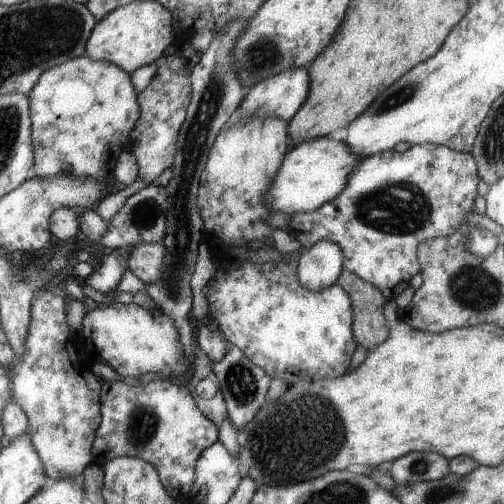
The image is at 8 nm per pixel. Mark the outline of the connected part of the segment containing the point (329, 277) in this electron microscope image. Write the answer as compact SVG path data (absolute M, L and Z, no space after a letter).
M318 241L303 252L298 262L298 277L310 291L321 291L338 282L342 272L342 248L330 241Z

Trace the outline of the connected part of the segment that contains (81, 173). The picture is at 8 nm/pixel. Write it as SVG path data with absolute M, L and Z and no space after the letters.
M88 56L52 67L40 76L35 88L27 95L30 103L31 137L34 144L34 170L37 177L48 178L70 173L77 177L96 179L106 176L106 164L118 158L122 142L131 134L134 124L139 122L138 96L130 82L127 71L114 63L90 60Z

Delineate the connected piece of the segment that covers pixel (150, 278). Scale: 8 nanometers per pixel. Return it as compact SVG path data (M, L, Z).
M138 243L128 260L129 268L134 276L145 283L156 282L163 273L163 260L167 250L160 243Z

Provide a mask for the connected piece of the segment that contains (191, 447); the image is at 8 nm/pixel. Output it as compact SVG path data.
M168 379L152 380L148 384L132 386L122 380L103 381L103 422L95 440L95 463L103 466L116 457L138 457L157 467L163 485L176 501L185 501L195 481L195 466L203 452L219 440L219 427L201 411L191 389Z

